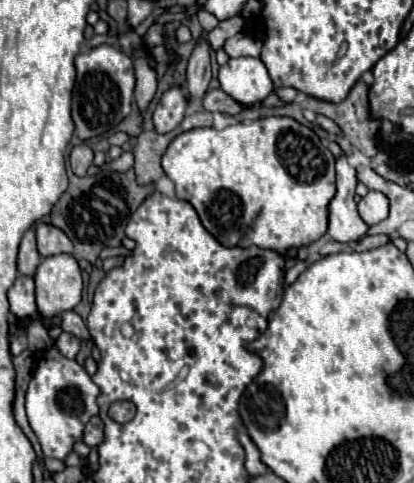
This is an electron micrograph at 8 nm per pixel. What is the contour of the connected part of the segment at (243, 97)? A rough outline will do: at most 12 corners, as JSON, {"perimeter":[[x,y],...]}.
{"perimeter":[[230,58],[218,80],[226,94],[246,106],[274,90],[264,62]]}

